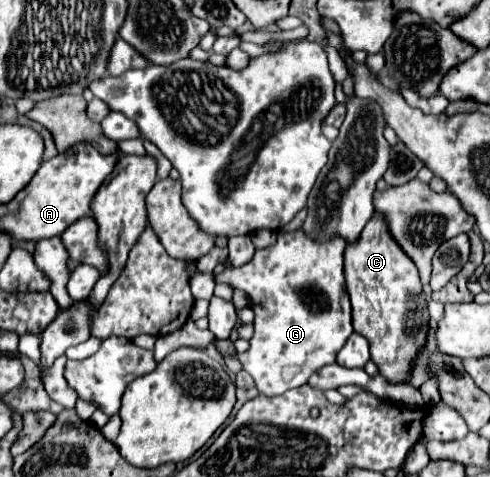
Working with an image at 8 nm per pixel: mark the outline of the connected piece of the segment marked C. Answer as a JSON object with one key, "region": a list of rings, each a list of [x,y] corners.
{"region":[[[373,213],[373,219],[361,231],[357,243],[345,249],[347,293],[353,305],[353,327],[369,341],[371,361],[389,383],[407,383],[417,353],[427,343],[429,311],[415,263],[397,247],[389,235],[385,219]]]}

